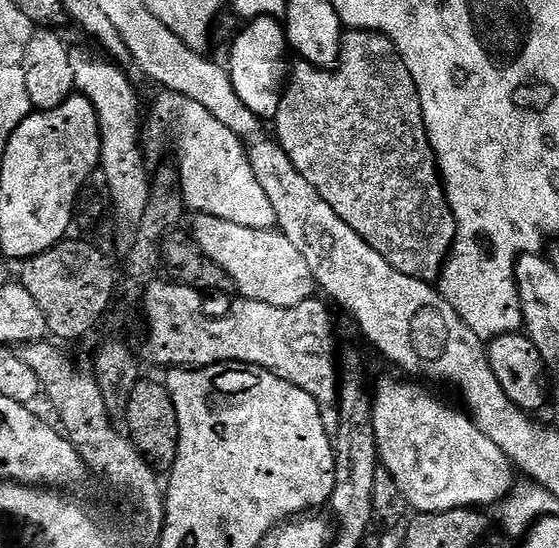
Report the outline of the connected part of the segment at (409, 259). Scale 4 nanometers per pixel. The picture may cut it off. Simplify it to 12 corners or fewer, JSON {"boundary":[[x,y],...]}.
{"boundary":[[354,29],[274,118],[302,179],[394,271],[456,225],[418,87]]}

